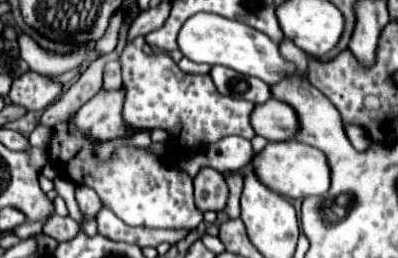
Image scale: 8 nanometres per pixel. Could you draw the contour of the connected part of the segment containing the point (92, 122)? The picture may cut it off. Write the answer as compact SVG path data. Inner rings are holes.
M101 91L91 101L87 101L73 117L75 127L93 141L107 141L115 137L127 137L141 130L127 129L121 107L123 107L125 91Z

